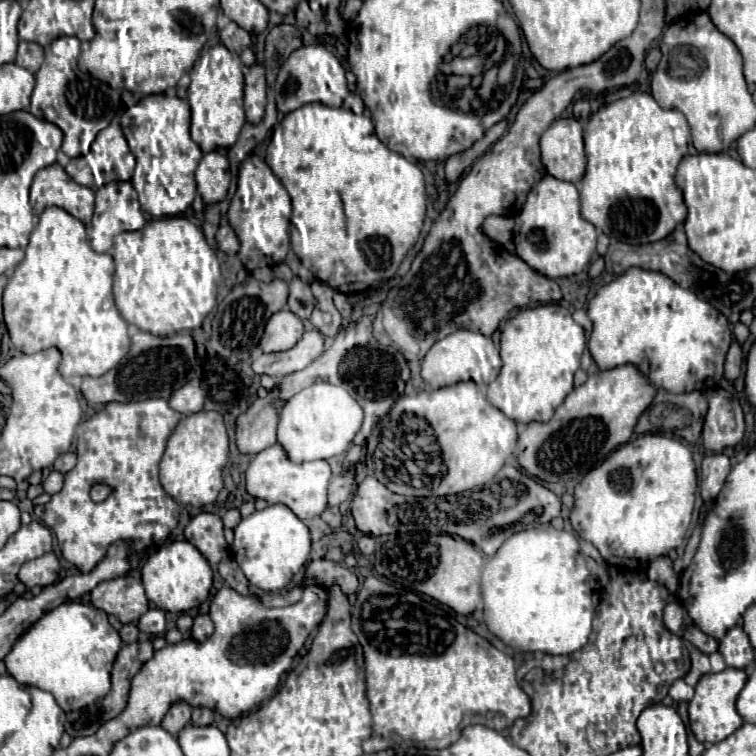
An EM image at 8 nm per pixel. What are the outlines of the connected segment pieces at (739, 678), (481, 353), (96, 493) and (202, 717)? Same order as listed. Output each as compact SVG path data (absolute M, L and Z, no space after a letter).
M728 667L726 671L704 675L698 681L696 695L688 703L688 713L690 713L690 729L700 743L720 743L728 735L732 735L736 729L740 729L744 719L736 711L736 699L740 695L742 687L746 685L746 677L748 675L744 669Z
M458 329L456 333L444 337L442 341L436 341L430 347L422 361L422 379L432 389L440 389L444 385L454 385L470 379L476 381L478 385L488 385L498 377L500 367L502 367L500 351L490 337L484 337L482 333L474 333L468 329Z
M94 483L92 489L90 489L90 497L94 501L104 501L110 493L112 493L112 487L106 485L106 483Z
M192 707L192 723L194 725L212 725L214 711L206 707Z

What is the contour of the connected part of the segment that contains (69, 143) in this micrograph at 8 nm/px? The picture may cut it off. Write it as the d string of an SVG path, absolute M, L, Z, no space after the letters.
M58 37L48 53L46 59L36 73L36 87L32 93L32 103L30 103L30 113L34 117L46 119L54 125L58 125L64 133L64 143L62 151L68 157L78 157L89 153L92 141L96 139L98 131L102 131L118 113L120 105L120 95L116 89L110 85L88 79L88 73L80 73L76 63L80 57L80 41L76 37Z

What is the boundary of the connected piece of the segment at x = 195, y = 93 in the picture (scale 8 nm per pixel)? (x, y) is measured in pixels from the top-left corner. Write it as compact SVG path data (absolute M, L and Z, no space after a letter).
M214 47L214 49L207 49L203 51L200 58L196 61L192 73L190 73L190 87L187 91L187 101L191 109L191 138L200 145L200 149L204 153L216 151L216 149L226 149L232 147L242 131L242 125L246 121L244 115L244 75L243 65L240 63L239 55L230 52L226 47Z

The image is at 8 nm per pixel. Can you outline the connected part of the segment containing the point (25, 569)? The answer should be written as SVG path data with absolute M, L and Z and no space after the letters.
M44 553L42 557L24 563L18 573L18 579L26 587L34 587L34 585L46 587L58 579L58 571L60 571L58 557L54 553Z

